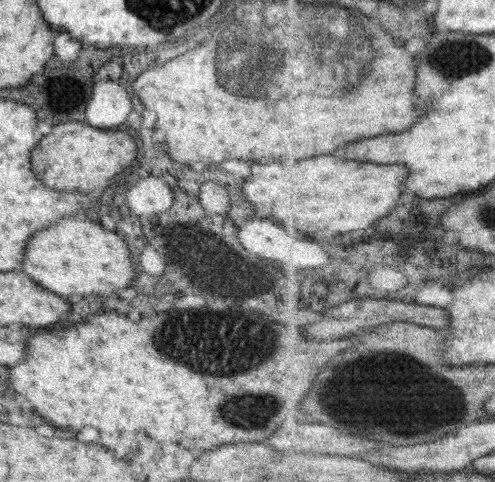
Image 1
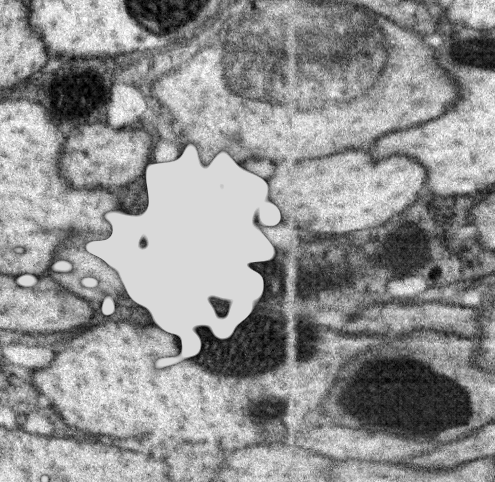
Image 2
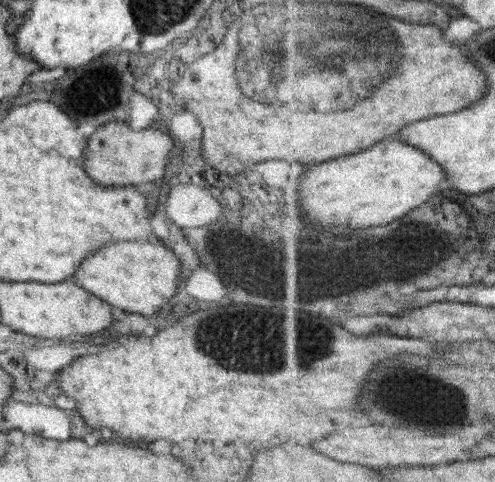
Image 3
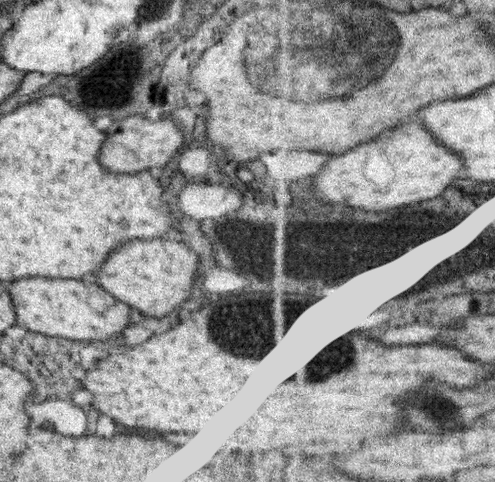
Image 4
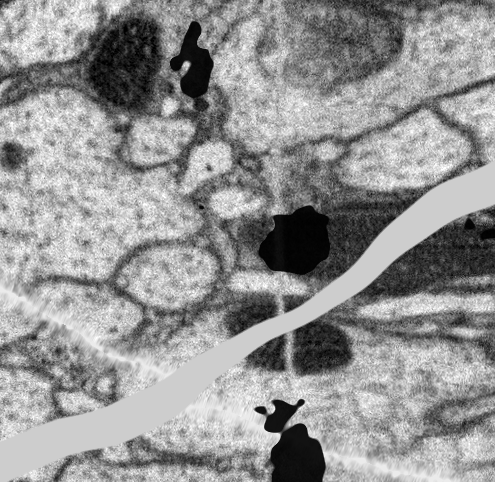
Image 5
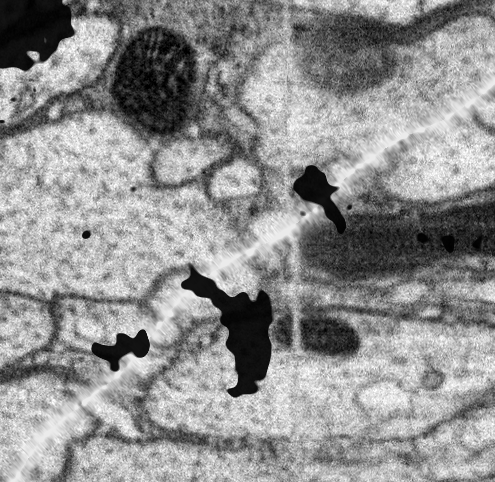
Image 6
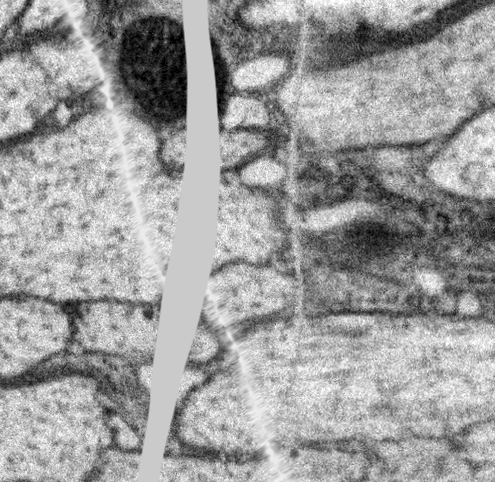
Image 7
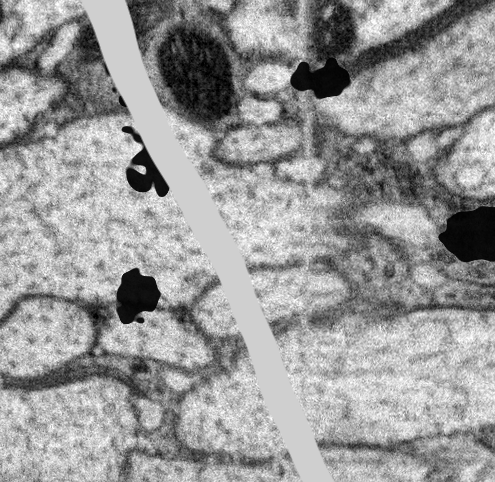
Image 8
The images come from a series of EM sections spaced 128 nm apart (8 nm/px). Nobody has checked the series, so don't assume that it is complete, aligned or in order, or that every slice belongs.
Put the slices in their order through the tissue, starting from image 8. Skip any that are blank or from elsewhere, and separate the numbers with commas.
8, 7, 6, 5, 4, 3, 2, 1

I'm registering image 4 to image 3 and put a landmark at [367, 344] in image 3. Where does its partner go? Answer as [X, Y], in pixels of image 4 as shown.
[377, 355]

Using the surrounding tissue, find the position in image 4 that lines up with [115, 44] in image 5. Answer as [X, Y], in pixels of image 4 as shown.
[125, 57]

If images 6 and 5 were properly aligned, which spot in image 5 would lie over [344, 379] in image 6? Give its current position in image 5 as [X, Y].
[337, 388]

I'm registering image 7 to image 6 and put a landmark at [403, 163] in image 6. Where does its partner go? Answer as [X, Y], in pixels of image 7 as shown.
[415, 165]

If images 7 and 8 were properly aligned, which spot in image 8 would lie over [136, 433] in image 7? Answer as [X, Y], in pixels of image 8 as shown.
[132, 433]

